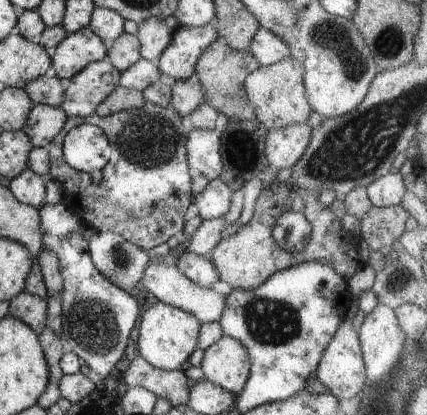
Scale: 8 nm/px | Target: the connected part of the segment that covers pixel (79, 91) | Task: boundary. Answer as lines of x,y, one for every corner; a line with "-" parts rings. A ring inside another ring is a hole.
107,60
91,62
70,78
65,85
65,98
61,102
61,108
65,111
68,117
87,117
95,115
95,108
101,104
113,89
119,85
120,70
117,70

